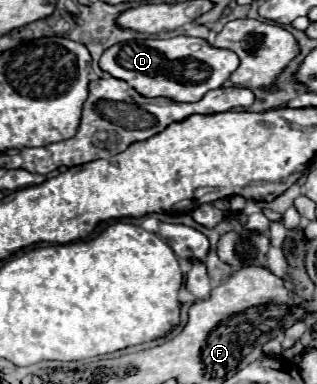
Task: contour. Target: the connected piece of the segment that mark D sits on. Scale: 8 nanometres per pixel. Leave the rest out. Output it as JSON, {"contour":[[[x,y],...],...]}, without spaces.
{"contour":[[[177,36],[177,38],[147,38],[129,40],[107,48],[99,66],[113,78],[129,82],[141,96],[165,96],[175,102],[199,102],[209,90],[221,88],[223,82],[237,70],[239,58],[231,50],[215,48],[203,38]]]}

